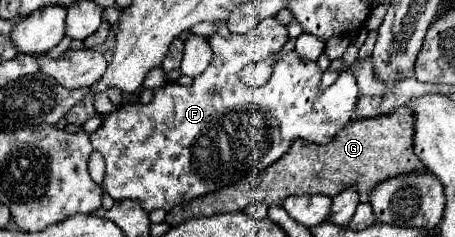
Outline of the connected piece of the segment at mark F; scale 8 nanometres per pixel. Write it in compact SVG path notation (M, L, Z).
M275 17L263 19L245 35L231 33L229 37L221 37L215 33L209 37L209 45L215 57L211 59L209 67L195 77L193 85L181 87L177 83L165 83L159 89L153 89L153 99L149 103L127 103L109 113L103 125L95 133L91 133L93 149L101 151L105 157L103 189L115 201L121 201L121 197L133 197L135 201L141 201L141 207L145 211L171 211L183 201L203 197L247 175L255 175L267 169L271 163L283 157L285 151L289 151L295 139L305 139L321 145L329 143L335 133L341 131L345 123L349 123L357 105L359 89L355 77L351 71L341 71L339 79L331 87L321 91L323 71L319 69L317 61L305 61L295 51L279 55L285 43L287 27L281 25Z

